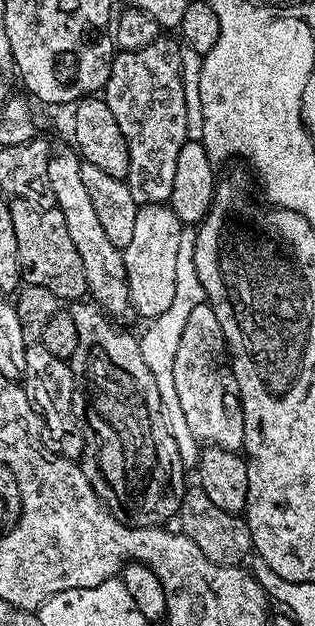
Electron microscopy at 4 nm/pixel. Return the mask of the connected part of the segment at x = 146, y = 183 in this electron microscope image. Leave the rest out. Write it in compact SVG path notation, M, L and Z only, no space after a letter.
M156 36L149 46L116 51L105 89L107 105L113 110L113 118L117 118L117 126L121 126L128 147L129 168L125 183L139 206L170 201L177 154L188 140L179 57L181 48L165 36Z

